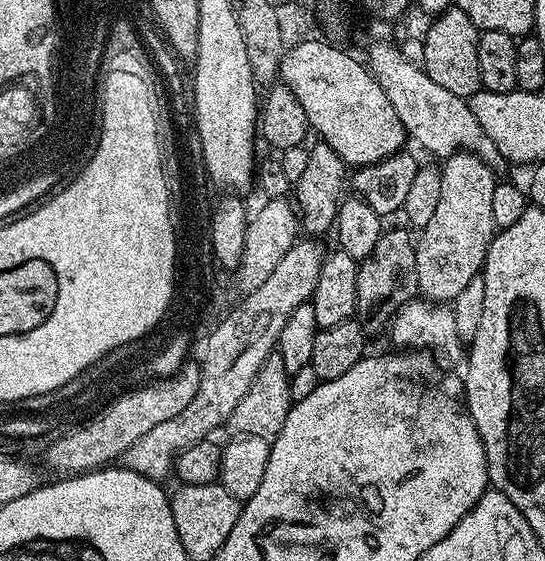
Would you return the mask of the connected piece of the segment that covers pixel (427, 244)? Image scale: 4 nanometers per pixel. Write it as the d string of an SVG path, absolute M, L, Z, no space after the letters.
M456 151L441 167L441 198L437 210L417 235L417 281L419 295L440 305L450 304L482 272L489 245L497 228L493 221L493 189L496 172L469 151Z

